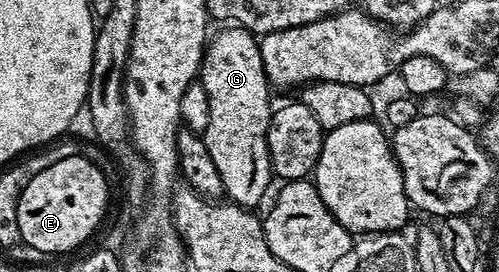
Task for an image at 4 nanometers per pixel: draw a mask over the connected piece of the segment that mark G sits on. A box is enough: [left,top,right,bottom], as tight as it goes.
[200,25,272,209]

